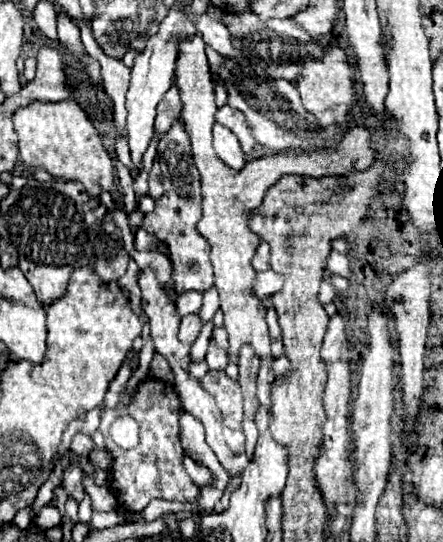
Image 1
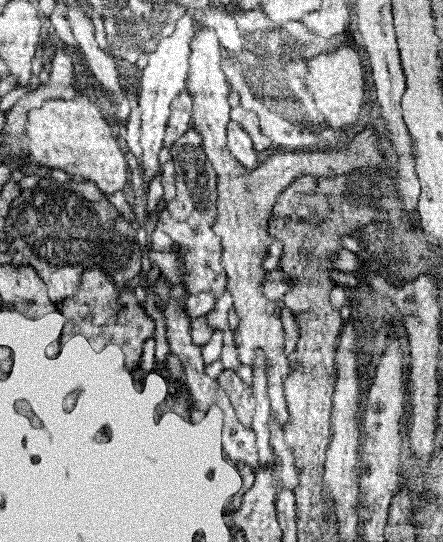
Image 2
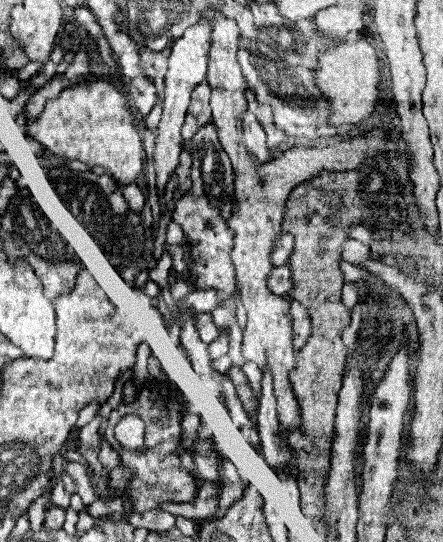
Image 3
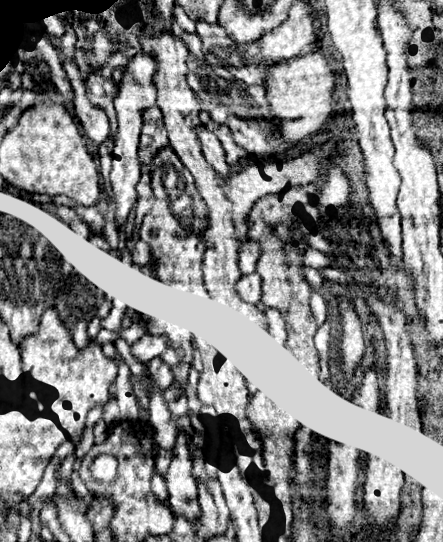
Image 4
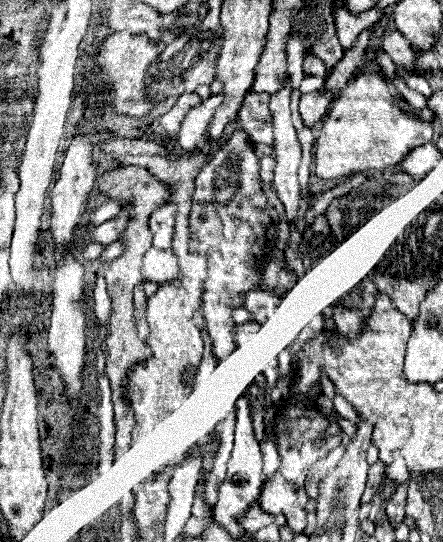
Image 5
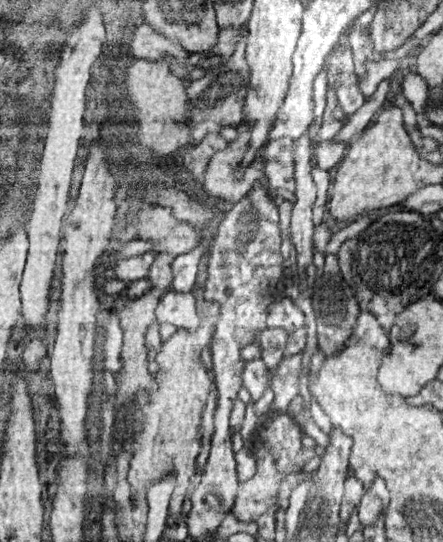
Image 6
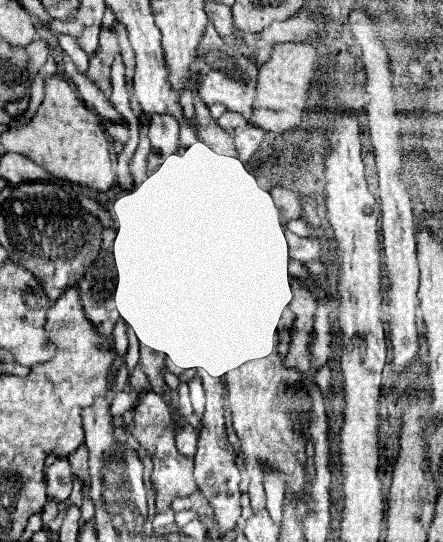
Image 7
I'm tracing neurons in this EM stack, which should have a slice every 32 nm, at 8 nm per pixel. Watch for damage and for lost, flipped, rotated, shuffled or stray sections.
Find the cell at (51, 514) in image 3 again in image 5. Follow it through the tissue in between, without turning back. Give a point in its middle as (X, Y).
(385, 536)

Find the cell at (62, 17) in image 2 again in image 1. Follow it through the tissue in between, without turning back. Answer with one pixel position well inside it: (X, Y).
(46, 14)

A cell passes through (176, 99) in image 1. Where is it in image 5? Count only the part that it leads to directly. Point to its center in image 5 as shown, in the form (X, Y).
(253, 117)

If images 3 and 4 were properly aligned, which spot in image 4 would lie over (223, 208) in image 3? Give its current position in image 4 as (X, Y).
(190, 219)

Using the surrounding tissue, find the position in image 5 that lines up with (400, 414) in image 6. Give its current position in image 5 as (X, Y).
(425, 400)

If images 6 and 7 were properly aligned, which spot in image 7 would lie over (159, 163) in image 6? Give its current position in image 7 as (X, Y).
(286, 143)

